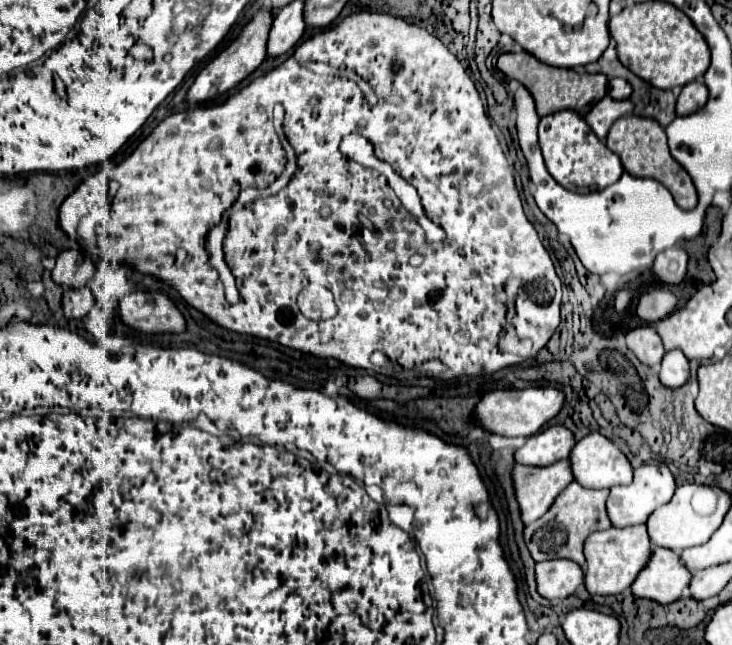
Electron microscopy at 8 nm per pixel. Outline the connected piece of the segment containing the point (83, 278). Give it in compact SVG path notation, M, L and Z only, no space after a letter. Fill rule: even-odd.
M63 251L57 257L55 269L51 271L51 277L57 285L69 287L69 289L79 289L89 285L91 277L95 273L95 265L89 255L83 251Z

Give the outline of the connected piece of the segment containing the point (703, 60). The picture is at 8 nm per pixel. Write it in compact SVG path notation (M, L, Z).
M645 1L625 7L609 19L609 33L619 47L619 61L649 85L667 85L657 89L683 87L701 77L709 67L709 47L691 19L665 1Z

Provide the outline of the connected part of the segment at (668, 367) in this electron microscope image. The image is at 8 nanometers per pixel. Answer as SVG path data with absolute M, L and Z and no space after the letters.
M673 349L673 351L665 353L663 363L661 363L659 381L665 387L675 389L675 387L685 385L687 379L689 379L689 363L687 363L687 357L679 349Z

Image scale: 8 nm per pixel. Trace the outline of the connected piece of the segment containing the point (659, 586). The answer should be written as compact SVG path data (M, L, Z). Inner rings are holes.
M653 547L649 561L633 581L631 591L641 599L673 603L683 597L689 581L691 573L685 569L685 565L681 565L677 553L663 547Z

